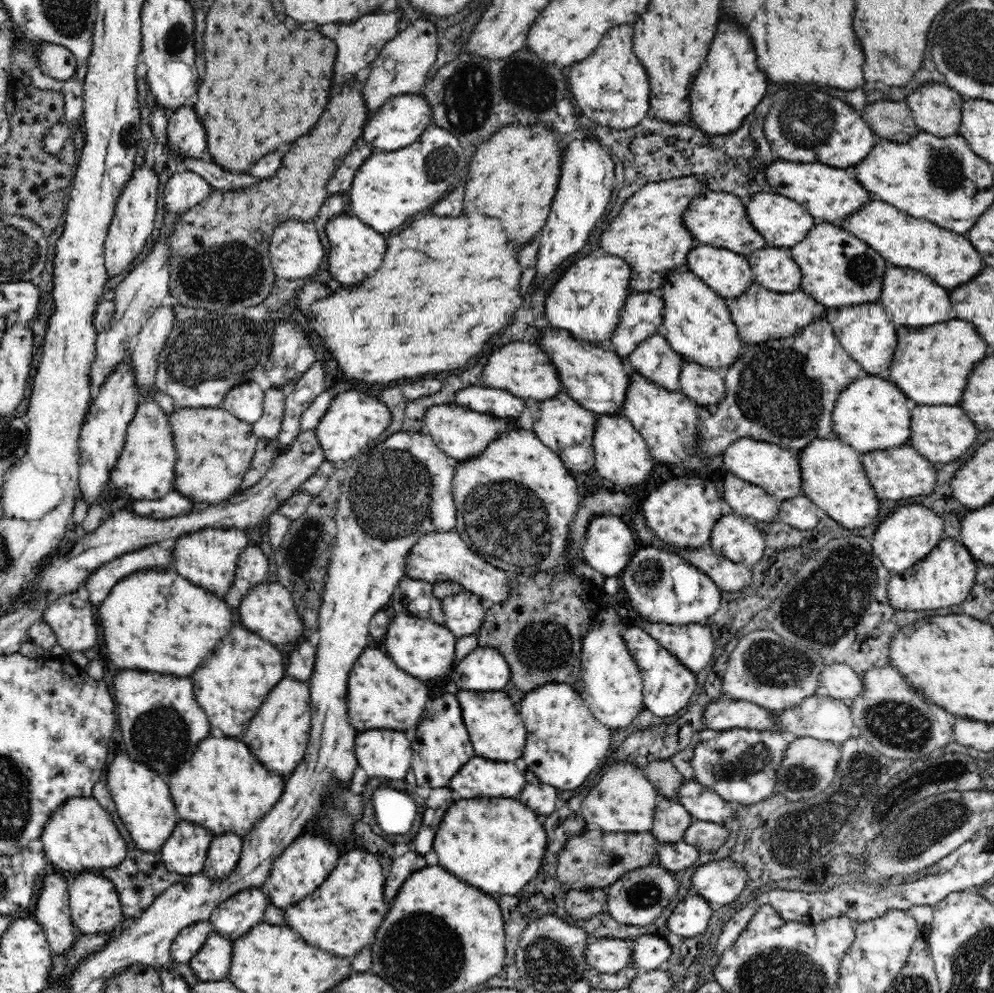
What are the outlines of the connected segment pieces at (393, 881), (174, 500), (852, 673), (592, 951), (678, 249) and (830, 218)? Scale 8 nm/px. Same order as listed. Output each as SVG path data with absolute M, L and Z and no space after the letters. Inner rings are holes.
M412 850L406 852L406 854L402 854L402 856L398 856L398 858L394 858L390 866L389 876L384 880L384 886L386 886L384 888L385 900L387 902L394 900L396 894L398 894L398 888L402 886L402 882L412 872L416 872L416 870L420 870L424 866L426 866L424 856L420 856L418 852L412 852Z
M170 492L160 500L134 501L132 513L152 519L167 519L180 514L186 515L194 508L194 502L178 492Z
M826 662L818 686L832 698L848 702L861 692L861 674L844 663Z
M592 939L581 956L584 956L589 969L596 969L601 974L617 974L632 966L632 946L626 939Z
M692 176L679 179L658 181L641 186L619 210L600 238L601 254L620 257L630 262L632 280L630 288L642 292L655 292L664 283L665 272L674 266L685 268L688 252L696 246L692 233L681 224L684 210L697 195L707 192L708 184L704 180L695 180Z
M776 159L764 172L764 178L772 188L776 188L776 193L799 202L813 218L835 225L873 198L857 180L853 171L836 169L819 162L800 163Z

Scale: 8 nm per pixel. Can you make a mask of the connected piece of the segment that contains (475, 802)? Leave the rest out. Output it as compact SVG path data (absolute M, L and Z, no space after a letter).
M470 798L454 802L442 818L434 840L434 850L438 852L440 866L474 888L498 894L518 894L538 874L546 846L546 830L536 820L536 814L514 798Z

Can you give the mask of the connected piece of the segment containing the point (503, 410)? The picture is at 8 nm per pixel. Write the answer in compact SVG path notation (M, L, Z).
M472 385L460 389L455 396L455 402L492 417L510 417L517 420L526 404L526 399L513 395L507 390Z

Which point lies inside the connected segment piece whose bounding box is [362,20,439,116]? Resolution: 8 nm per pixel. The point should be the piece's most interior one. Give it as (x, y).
(402, 66)

